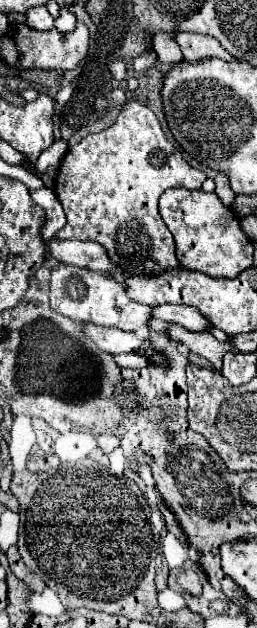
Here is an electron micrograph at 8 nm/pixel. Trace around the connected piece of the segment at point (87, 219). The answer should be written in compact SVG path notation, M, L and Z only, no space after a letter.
M128 101L124 103L112 127L84 137L64 155L54 191L64 207L68 223L56 233L56 237L96 241L108 249L108 255L118 265L124 265L124 269L132 269L132 273L158 273L160 269L180 267L174 253L174 237L158 211L158 199L170 187L200 189L204 179L206 173L190 167L184 157L174 149L174 145L166 139L152 109L138 101Z

